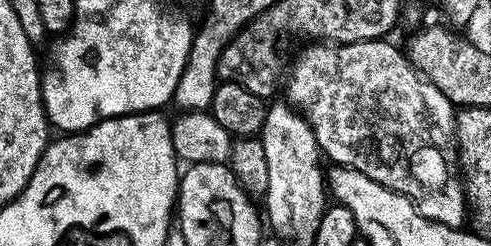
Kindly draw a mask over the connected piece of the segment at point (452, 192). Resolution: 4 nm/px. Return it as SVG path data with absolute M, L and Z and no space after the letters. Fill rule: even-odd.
M382 38L379 40L360 40L359 42L355 42L354 44L347 44L344 46L334 46L332 43L329 42L309 42L306 43L306 48L302 50L301 53L298 54L297 57L292 57L291 60L291 72L293 68L293 77L288 80L287 83L284 85L285 92L289 97L287 97L288 103L292 105L296 111L300 112L302 116L305 117L306 120L308 120L309 125L311 126L311 130L315 134L315 138L317 139L317 145L320 146L322 153L326 157L329 156L331 159L333 159L332 163L334 165L340 166L342 168L354 168L355 170L359 170L363 174L367 174L367 178L371 178L375 182L379 182L383 187L389 188L392 190L392 192L398 192L401 196L407 197L407 199L411 200L414 204L414 206L417 207L419 210L419 214L423 214L423 218L427 218L428 220L434 220L436 224L445 224L448 228L455 228L458 227L459 221L457 219L460 218L461 215L466 215L467 212L467 197L465 195L465 185L463 183L463 176L462 173L459 171L458 168L458 160L459 156L458 153L455 151L455 106L449 99L443 94L443 90L439 90L439 86L435 86L431 83L430 80L425 79L424 76L421 75L421 73L416 72L416 70L413 69L412 64L409 63L408 56L405 55L404 51L400 47L396 48L393 44L388 44L390 41L388 39Z

